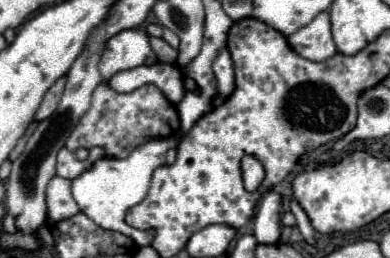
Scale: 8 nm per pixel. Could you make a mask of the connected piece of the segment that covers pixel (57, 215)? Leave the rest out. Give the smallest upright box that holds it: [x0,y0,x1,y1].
[47,177,79,223]

